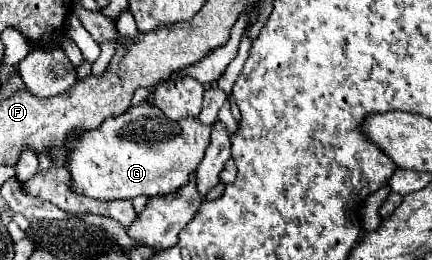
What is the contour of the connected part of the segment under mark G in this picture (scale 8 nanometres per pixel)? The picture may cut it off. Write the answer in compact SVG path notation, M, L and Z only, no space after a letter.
M144 102L140 106L128 108L128 112L106 118L106 122L96 130L86 130L84 134L72 134L68 138L70 154L66 168L70 172L70 188L76 194L84 194L96 200L132 200L136 196L166 196L180 186L184 186L190 174L196 170L204 152L210 144L210 126L202 126L198 118L182 118L178 122L170 120L160 108Z

